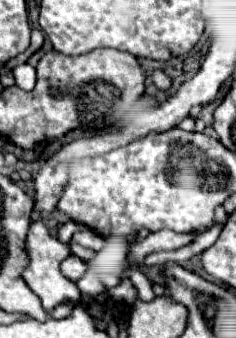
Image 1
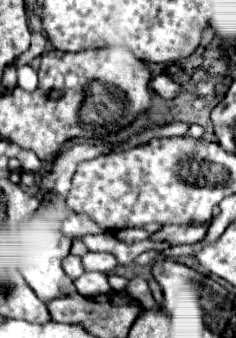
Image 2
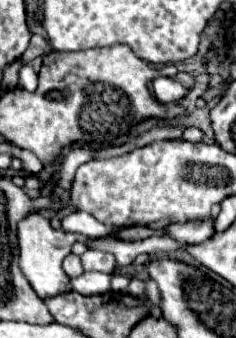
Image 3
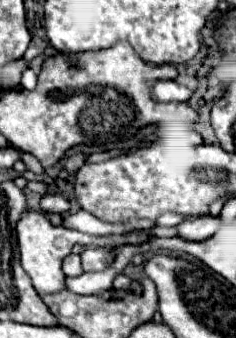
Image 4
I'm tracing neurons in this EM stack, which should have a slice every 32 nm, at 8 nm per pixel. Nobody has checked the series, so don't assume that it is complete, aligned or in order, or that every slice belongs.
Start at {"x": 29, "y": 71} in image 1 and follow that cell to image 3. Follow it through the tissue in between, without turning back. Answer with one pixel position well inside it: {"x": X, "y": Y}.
{"x": 28, "y": 78}

